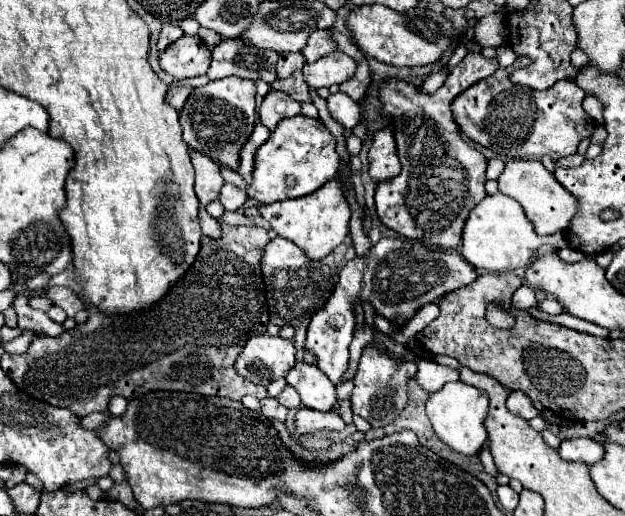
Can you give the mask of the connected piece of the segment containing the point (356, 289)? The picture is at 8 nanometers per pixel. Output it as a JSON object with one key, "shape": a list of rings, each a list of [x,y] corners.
{"shape":[[[398,237],[398,239],[380,239],[364,255],[364,259],[354,257],[352,261],[348,261],[340,269],[338,277],[340,279],[336,283],[332,297],[312,317],[304,345],[304,349],[316,357],[318,369],[324,371],[328,379],[334,383],[340,383],[344,373],[348,371],[348,359],[350,359],[348,343],[352,341],[354,335],[354,325],[356,325],[354,305],[358,301],[370,303],[374,315],[380,315],[390,323],[396,321],[396,325],[404,327],[424,305],[440,299],[442,295],[454,289],[472,283],[478,275],[472,269],[472,265],[468,265],[456,251],[444,253],[428,249],[418,241],[406,241]]]}

